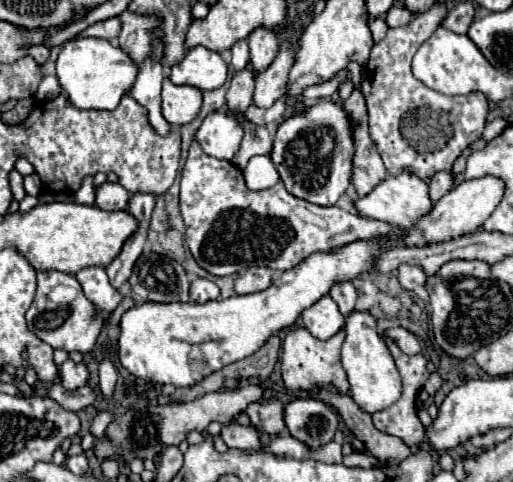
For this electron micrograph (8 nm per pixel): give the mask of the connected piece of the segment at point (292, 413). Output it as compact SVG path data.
M293 399L285 405L285 425L291 437L299 439L309 449L317 449L333 439L339 417L319 399Z

